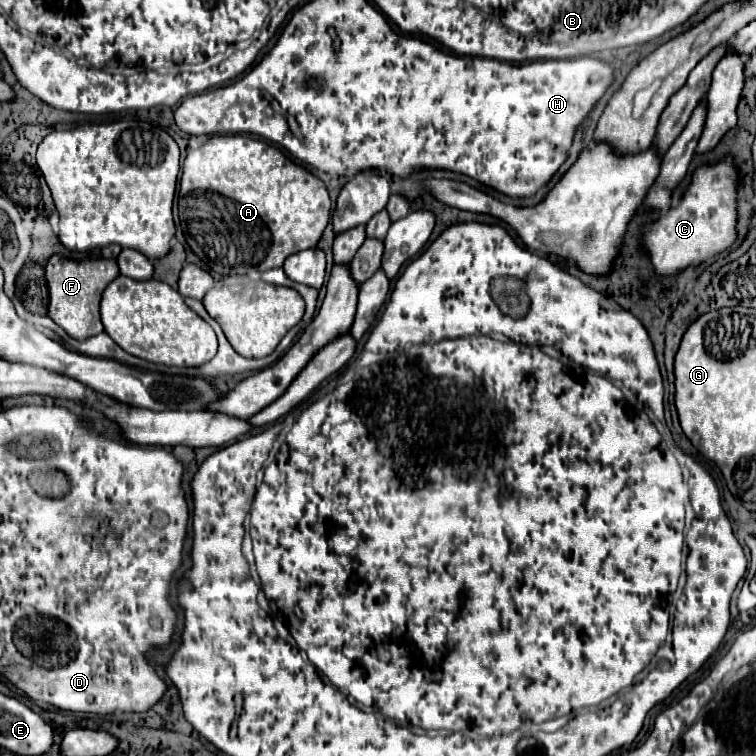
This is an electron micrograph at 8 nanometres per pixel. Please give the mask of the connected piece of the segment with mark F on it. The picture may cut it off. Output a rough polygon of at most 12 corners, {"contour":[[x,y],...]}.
{"contour":[[51,256],[49,318],[71,338],[103,332],[115,260]]}

